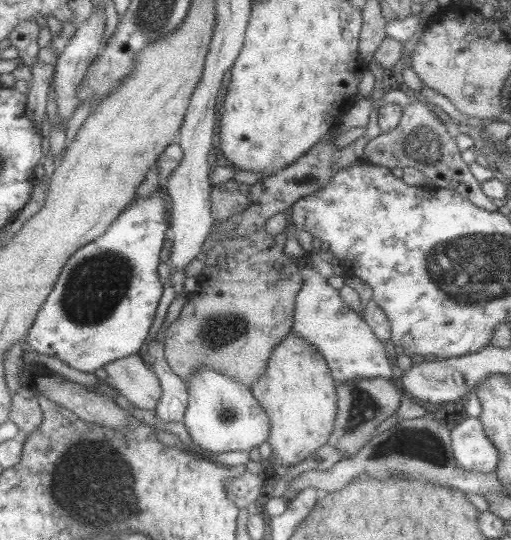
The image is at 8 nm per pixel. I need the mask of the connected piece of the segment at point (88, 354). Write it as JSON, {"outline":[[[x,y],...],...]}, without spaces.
{"outline":[[[168,188],[149,198],[136,196],[104,236],[73,254],[26,336],[28,350],[57,356],[68,366],[89,373],[138,353],[164,294],[158,266],[172,222],[164,208],[166,194],[170,196]]]}

